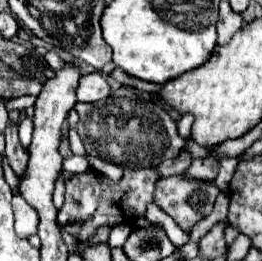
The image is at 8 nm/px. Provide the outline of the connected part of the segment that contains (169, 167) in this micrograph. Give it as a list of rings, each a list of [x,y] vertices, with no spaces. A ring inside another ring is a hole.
[[[184,151],[178,159],[166,159],[166,161],[162,161],[162,163],[156,167],[156,171],[158,171],[162,177],[182,175],[182,173],[186,171],[186,167],[190,167],[190,163],[192,163],[192,159],[190,159],[190,155]]]

